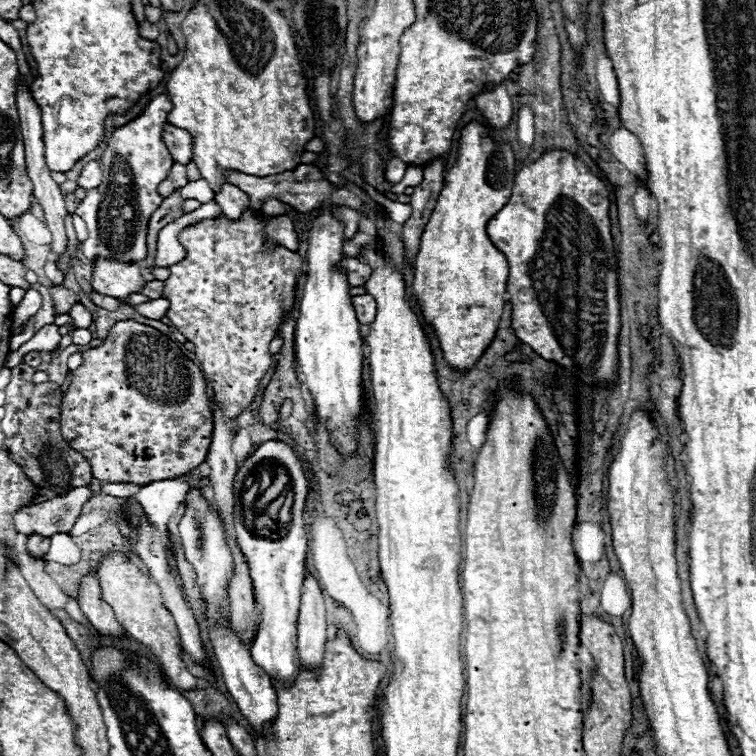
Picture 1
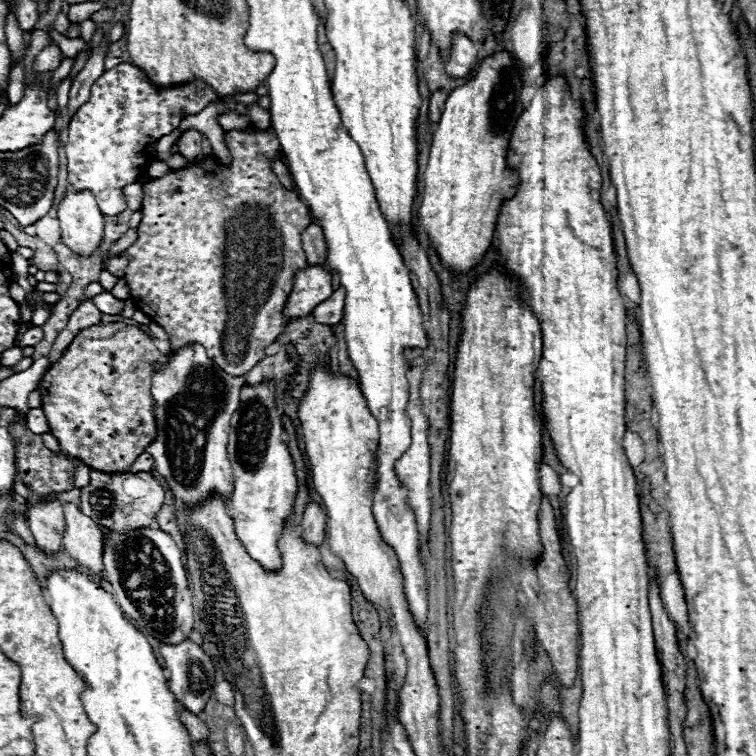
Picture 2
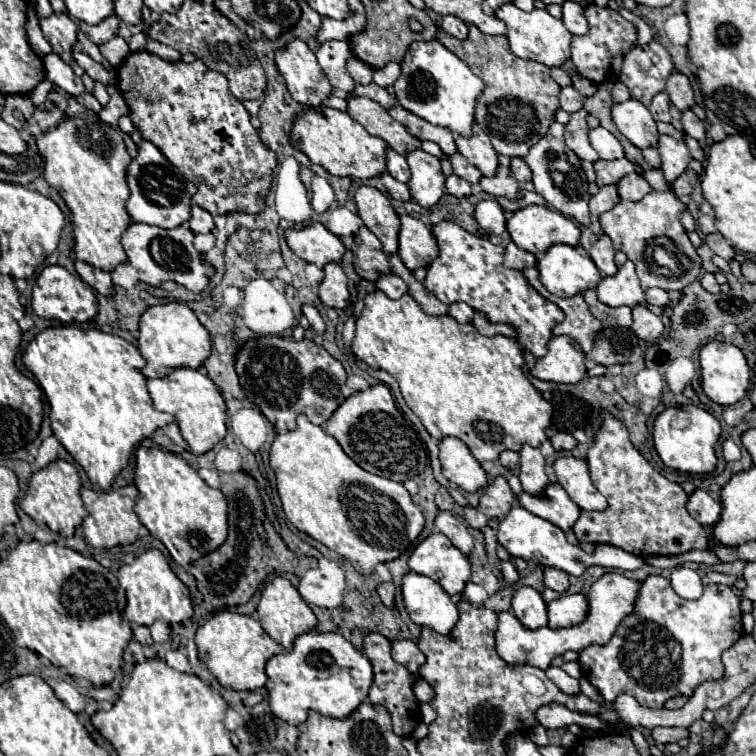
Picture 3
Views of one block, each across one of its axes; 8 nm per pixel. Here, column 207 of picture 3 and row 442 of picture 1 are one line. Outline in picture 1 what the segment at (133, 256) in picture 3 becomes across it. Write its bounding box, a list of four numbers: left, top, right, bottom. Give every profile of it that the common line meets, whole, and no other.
[234,440,310,682]

